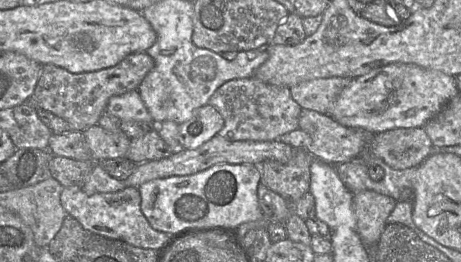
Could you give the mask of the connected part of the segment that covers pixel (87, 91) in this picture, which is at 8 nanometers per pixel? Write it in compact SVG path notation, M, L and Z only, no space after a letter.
M147 52L132 53L113 67L93 72L71 73L61 67L46 64L41 68L37 85L28 103L35 109L41 108L64 119L73 131L84 132L98 124L111 97L137 90L154 65L154 59Z

